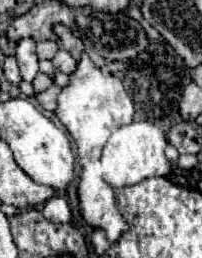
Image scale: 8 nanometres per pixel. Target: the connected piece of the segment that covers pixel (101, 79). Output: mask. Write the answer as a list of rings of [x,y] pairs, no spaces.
[[[83,51],[81,59],[77,61],[77,69],[69,75],[67,87],[61,89],[59,105],[57,105],[55,113],[44,110],[35,96],[28,98],[42,111],[45,117],[55,123],[57,127],[62,127],[67,133],[71,141],[71,147],[73,147],[73,155],[75,155],[76,175],[79,173],[77,161],[77,155],[79,155],[81,183],[79,183],[77,193],[79,193],[79,207],[81,207],[81,213],[83,213],[85,221],[91,227],[103,229],[107,233],[109,241],[117,241],[121,237],[121,233],[127,229],[127,223],[117,209],[113,187],[101,175],[101,161],[99,159],[101,159],[101,151],[103,151],[109,135],[115,129],[119,129],[123,125],[129,125],[133,121],[133,113],[135,113],[133,101],[127,95],[121,79],[115,73],[109,73],[109,75],[103,73],[103,69],[93,65],[89,55]]]

